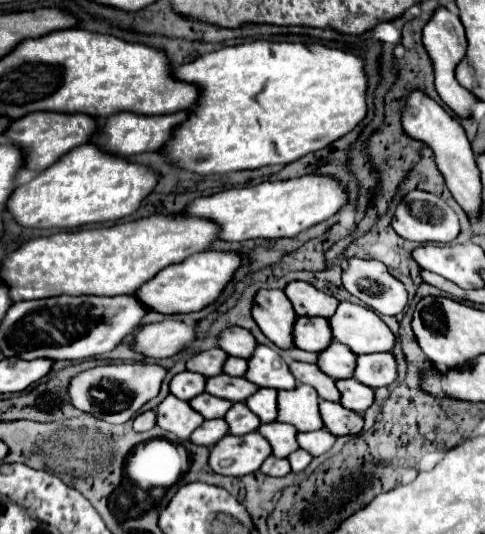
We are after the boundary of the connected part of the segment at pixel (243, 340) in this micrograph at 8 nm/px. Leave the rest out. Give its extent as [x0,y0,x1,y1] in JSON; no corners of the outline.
[218,327,256,359]

